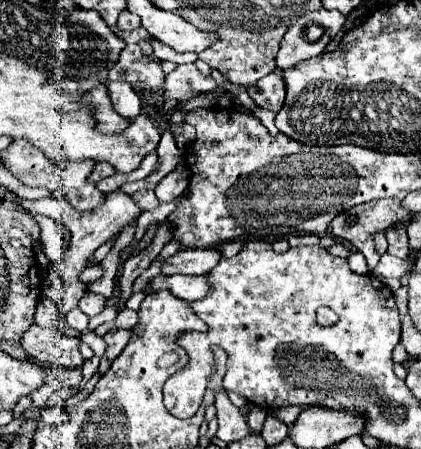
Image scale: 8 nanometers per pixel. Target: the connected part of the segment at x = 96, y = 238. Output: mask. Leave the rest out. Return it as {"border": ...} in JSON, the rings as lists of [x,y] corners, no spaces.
{"border":[[[115,190],[115,192],[107,194],[105,204],[103,204],[101,208],[93,210],[93,212],[77,212],[77,210],[73,210],[65,200],[57,200],[57,198],[53,198],[53,196],[41,198],[41,200],[35,200],[35,202],[21,200],[21,198],[19,198],[19,204],[21,204],[25,210],[33,210],[33,212],[39,212],[39,214],[45,214],[45,216],[55,218],[57,222],[61,222],[61,226],[65,226],[65,228],[71,232],[71,244],[69,244],[69,248],[65,250],[65,258],[63,258],[61,262],[57,262],[57,264],[51,264],[51,268],[55,268],[55,270],[61,272],[64,290],[61,305],[63,317],[71,307],[78,305],[79,300],[84,296],[85,292],[87,292],[87,285],[82,283],[78,279],[78,276],[79,272],[87,266],[89,256],[91,256],[103,242],[107,242],[109,238],[113,238],[119,230],[123,230],[127,224],[131,224],[131,222],[141,214],[141,210],[135,206],[135,202],[131,200],[131,196],[127,196],[127,194],[121,192],[121,190]]]}

